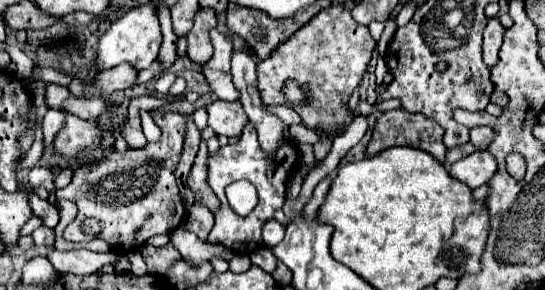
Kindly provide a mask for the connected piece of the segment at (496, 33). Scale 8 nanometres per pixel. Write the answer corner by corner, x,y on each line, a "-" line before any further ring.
492,18
484,30
484,44
482,44
482,58
488,70
492,70
498,62
498,50
502,46
502,38
504,38
504,28
500,26
500,22
496,18

